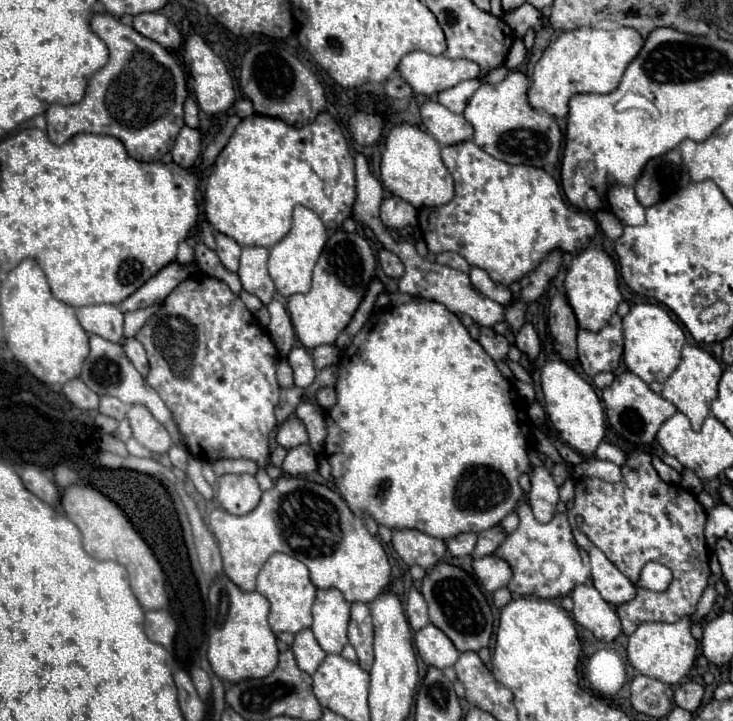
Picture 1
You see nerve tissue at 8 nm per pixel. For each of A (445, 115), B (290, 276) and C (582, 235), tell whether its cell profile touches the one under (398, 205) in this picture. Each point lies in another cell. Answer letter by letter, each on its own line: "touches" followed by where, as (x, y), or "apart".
A: apart
B: apart
C: touches (417, 217)

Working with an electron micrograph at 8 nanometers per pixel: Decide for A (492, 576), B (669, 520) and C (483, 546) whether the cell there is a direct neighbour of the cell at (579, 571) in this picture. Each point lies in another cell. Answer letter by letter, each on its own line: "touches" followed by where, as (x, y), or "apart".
A: touches (509, 567)
B: touches (568, 521)
C: touches (499, 544)

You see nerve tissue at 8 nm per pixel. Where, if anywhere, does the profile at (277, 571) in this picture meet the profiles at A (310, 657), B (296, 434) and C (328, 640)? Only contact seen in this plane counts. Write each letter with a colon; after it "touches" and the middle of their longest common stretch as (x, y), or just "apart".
A: touches (302, 629)
B: apart
C: touches (311, 608)

